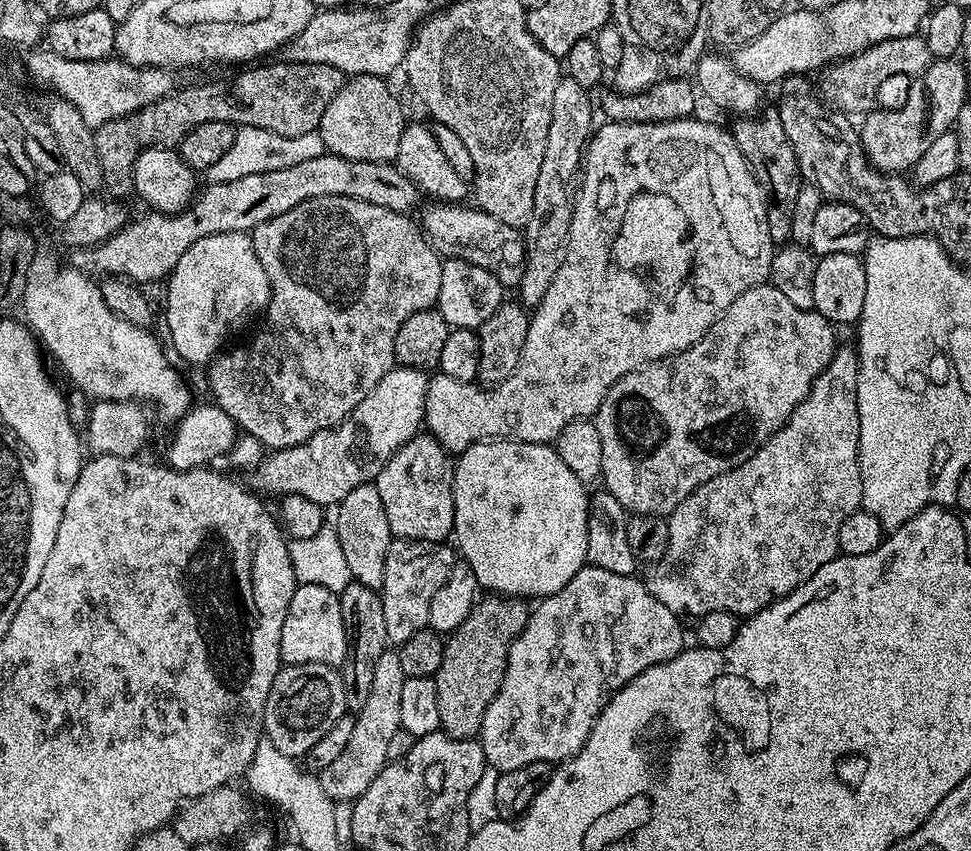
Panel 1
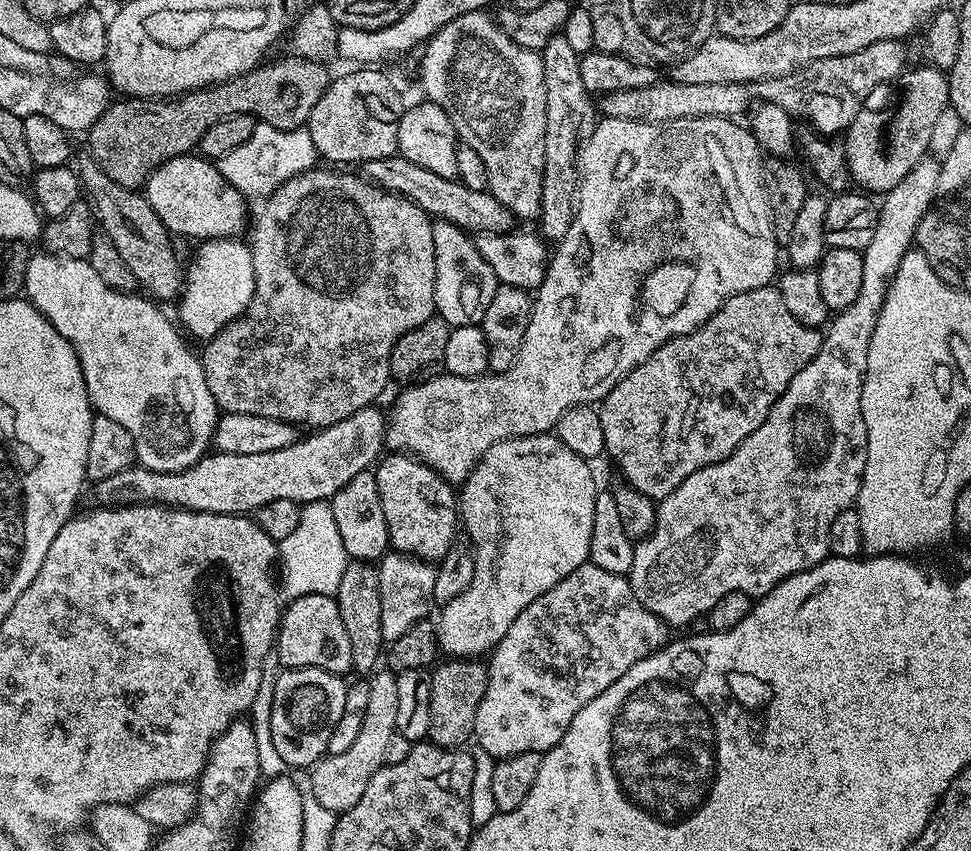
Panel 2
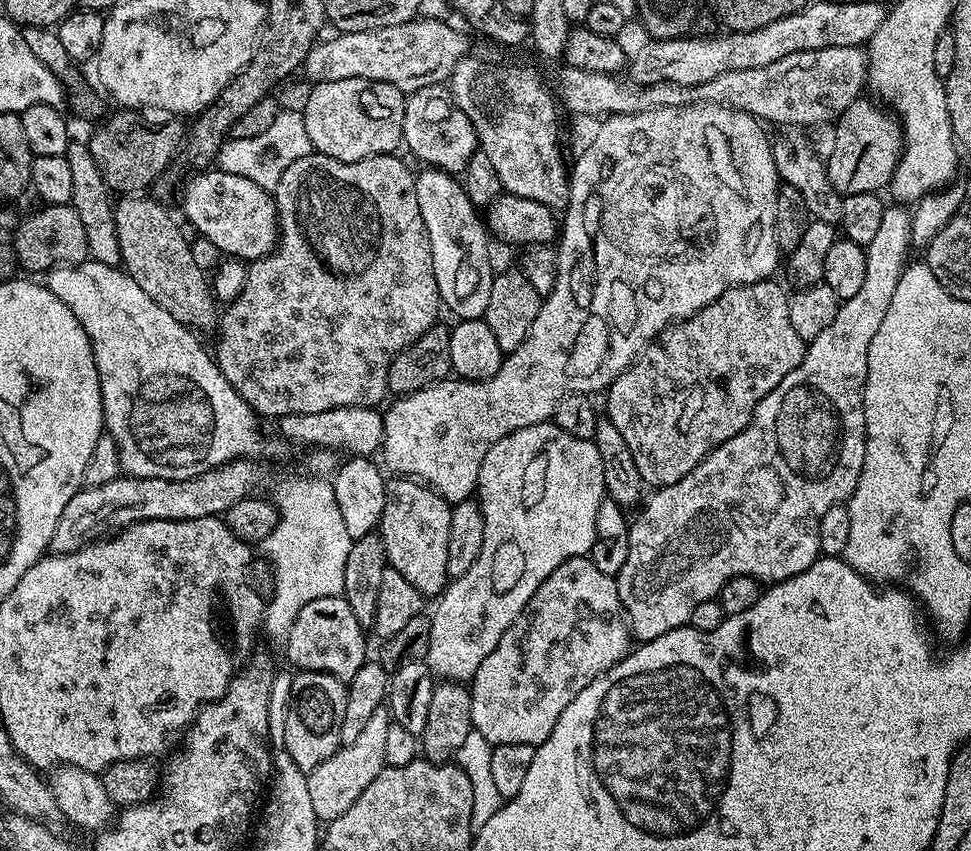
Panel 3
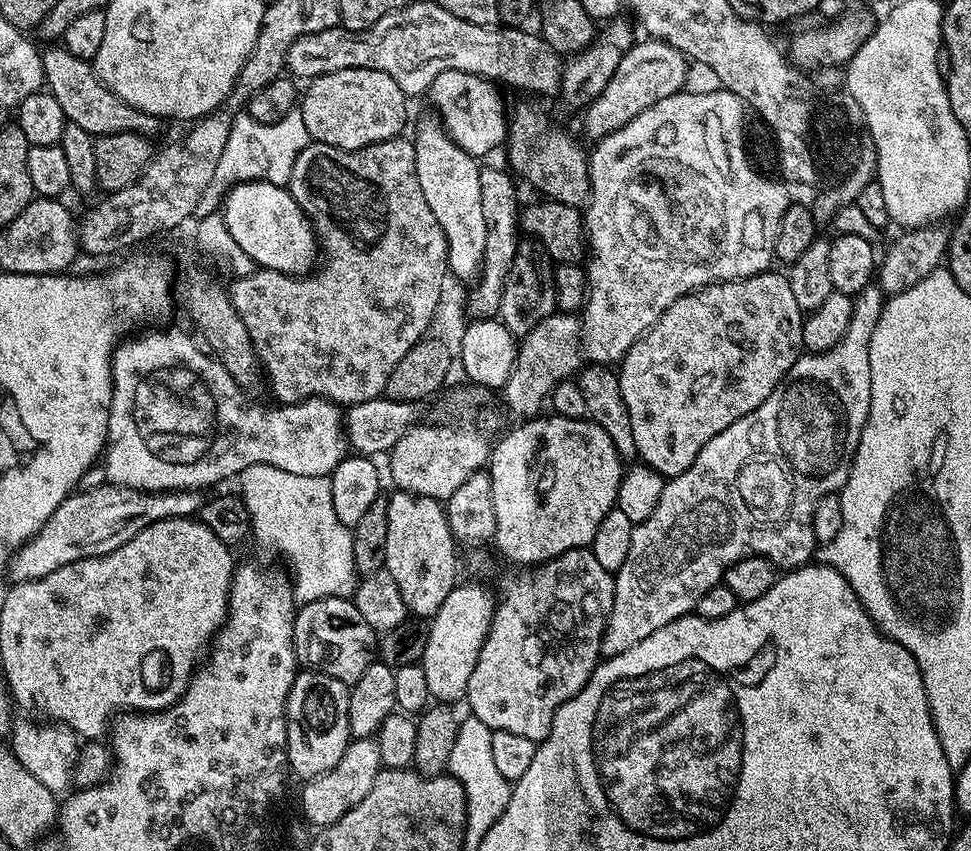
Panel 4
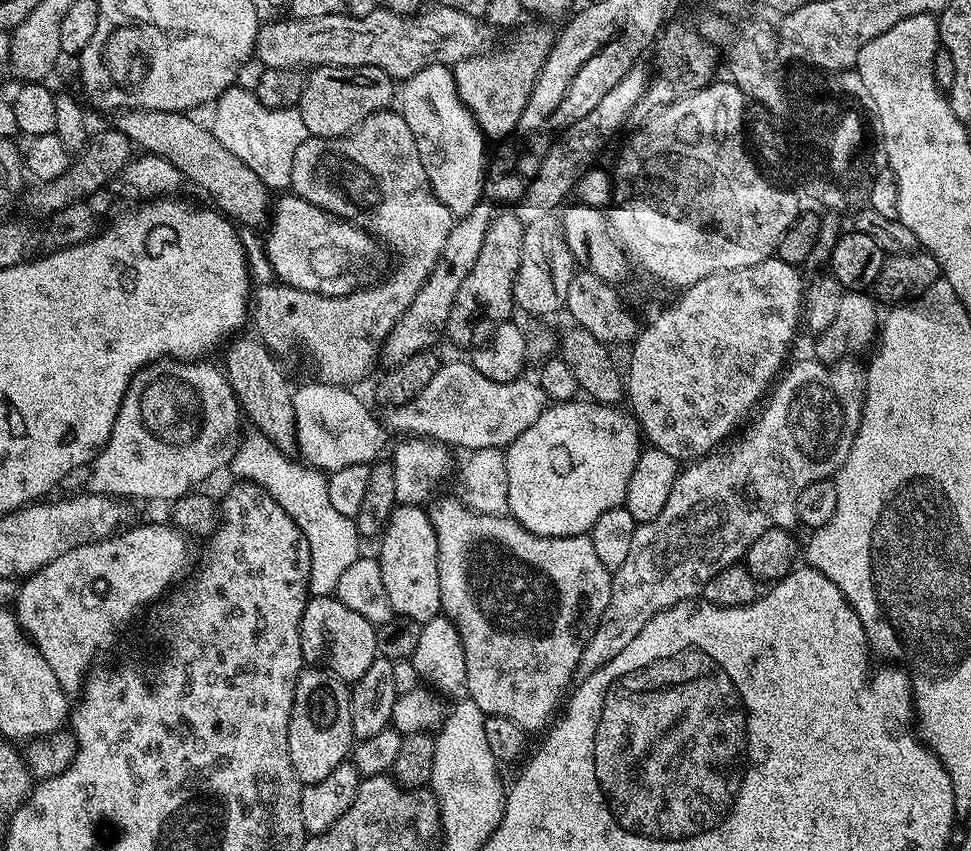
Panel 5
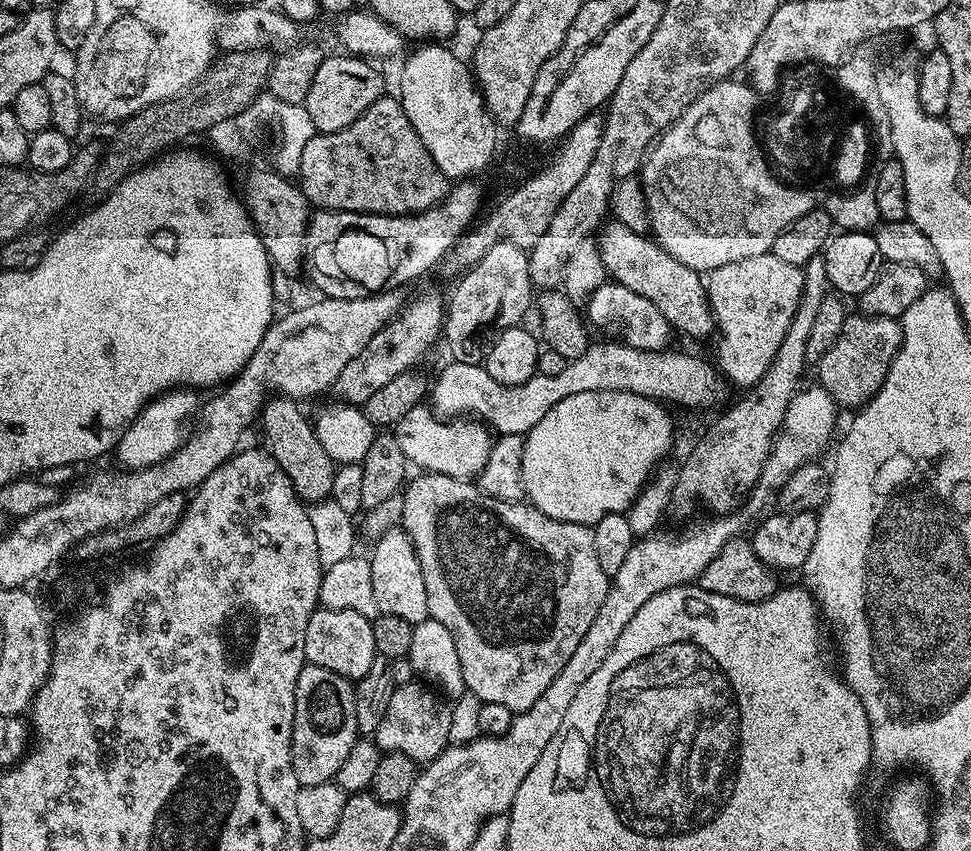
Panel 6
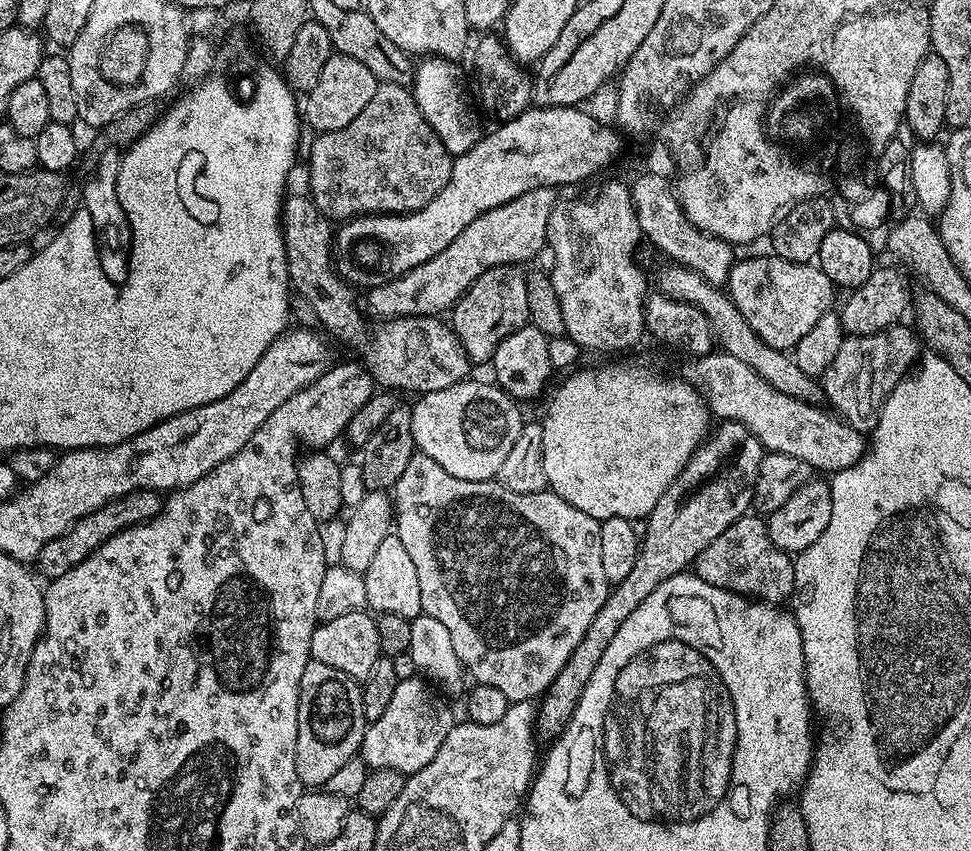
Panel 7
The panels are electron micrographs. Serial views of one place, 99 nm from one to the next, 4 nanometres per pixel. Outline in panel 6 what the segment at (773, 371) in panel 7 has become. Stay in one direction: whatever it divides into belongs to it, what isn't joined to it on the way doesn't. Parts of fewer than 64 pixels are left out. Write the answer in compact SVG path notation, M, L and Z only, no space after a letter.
M615 218L609 219L599 229L599 236L598 247L604 271L615 283L626 286L626 290L634 290L634 294L642 294L642 298L650 298L650 302L654 302L654 306L662 310L662 318L666 318L666 322L671 324L677 333L704 336L708 331L713 331L712 307L701 273L682 266L682 262L669 255L651 235L636 233Z

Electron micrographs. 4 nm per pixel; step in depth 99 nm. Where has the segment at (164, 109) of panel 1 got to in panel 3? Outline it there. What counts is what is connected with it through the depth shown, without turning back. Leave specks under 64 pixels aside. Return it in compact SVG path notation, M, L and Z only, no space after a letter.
M116 110L110 116L100 122L105 124L97 123L96 133L87 137L90 154L94 154L94 162L98 162L98 170L113 193L143 193L171 166L172 159L178 156L186 140L185 125L180 125L183 123L179 119L168 118L165 124L151 128L140 121L141 113L136 110Z

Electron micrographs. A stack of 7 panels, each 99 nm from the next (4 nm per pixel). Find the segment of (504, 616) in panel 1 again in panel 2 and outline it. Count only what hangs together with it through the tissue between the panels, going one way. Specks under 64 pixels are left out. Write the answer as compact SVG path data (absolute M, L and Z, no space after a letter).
M448 658L431 669L430 730L427 739L440 748L459 748L474 736L474 718L488 689L488 669L476 658Z

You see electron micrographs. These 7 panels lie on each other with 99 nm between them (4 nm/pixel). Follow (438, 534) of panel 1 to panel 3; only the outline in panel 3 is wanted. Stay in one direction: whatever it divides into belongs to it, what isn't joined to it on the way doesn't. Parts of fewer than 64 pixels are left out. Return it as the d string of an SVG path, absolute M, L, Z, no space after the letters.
M392 478L384 485L384 505L378 533L385 544L388 563L425 598L439 597L450 583L446 550L450 546L451 513L448 501L418 480Z

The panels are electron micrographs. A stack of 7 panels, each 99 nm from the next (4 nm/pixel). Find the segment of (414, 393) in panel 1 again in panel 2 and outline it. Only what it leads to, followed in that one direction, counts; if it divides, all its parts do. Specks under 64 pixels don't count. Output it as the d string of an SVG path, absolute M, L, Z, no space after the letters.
M373 406L358 410L350 414L350 418L313 431L282 450L270 450L270 454L213 451L181 472L155 472L133 466L99 481L95 485L96 496L100 499L97 501L104 506L164 504L167 508L231 516L255 513L270 502L278 502L278 498L290 498L301 506L316 501L328 502L350 482L350 478L354 478L354 474L369 471L381 459L386 448L386 416L378 409Z

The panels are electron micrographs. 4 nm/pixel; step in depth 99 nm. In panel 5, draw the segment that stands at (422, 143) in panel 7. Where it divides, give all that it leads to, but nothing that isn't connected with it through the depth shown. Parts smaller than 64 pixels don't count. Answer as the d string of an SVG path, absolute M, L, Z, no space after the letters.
M396 110L375 112L344 136L309 136L294 153L290 188L306 202L340 220L347 220L354 227L376 237L381 245L389 244L394 251L400 252L400 265L396 272L390 273L381 284L372 284L369 288L357 287L349 296L324 296L320 292L307 292L271 282L262 285L257 292L255 289L250 300L250 320L256 323L255 335L273 354L284 358L287 352L297 348L308 355L317 381L357 386L375 370L376 360L378 364L384 351L384 340L394 330L402 314L406 314L439 262L446 238L450 238L453 214L434 194L430 178L426 178L426 166L422 166L422 158L418 154L418 142L414 142L414 134L410 134L406 118Z

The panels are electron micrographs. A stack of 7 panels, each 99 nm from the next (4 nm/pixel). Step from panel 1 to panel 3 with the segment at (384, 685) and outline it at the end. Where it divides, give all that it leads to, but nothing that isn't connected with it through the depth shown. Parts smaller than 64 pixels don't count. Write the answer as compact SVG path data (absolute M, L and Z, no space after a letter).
M387 707L374 710L374 715L366 721L366 726L358 733L358 738L354 738L354 742L341 744L334 754L330 754L330 758L326 758L326 762L318 762L318 766L306 773L310 786L310 806L314 806L317 821L327 822L350 810L362 790L366 790L366 786L378 778L386 766L387 738L392 723Z

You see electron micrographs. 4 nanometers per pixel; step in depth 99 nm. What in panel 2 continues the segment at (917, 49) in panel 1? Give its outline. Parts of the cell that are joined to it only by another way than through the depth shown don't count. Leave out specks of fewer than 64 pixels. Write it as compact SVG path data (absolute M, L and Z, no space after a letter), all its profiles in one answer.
M883 40L874 42L874 46L866 46L854 54L842 54L841 56L831 56L816 60L813 64L805 64L804 67L796 69L795 72L770 78L769 80L758 80L752 84L727 84L726 82L702 82L701 84L687 84L678 82L671 78L657 79L655 84L647 84L641 88L631 88L621 92L605 92L599 97L598 108L604 116L614 118L626 118L627 120L637 120L638 122L650 122L651 124L661 124L671 120L681 120L691 116L727 116L729 118L740 118L740 115L747 113L753 107L754 102L765 104L777 104L782 106L794 118L800 116L804 120L812 120L811 127L815 131L829 137L843 134L848 131L850 122L865 107L868 95L875 90L879 84L884 84L887 80L895 81L897 77L905 71L904 48L900 40Z

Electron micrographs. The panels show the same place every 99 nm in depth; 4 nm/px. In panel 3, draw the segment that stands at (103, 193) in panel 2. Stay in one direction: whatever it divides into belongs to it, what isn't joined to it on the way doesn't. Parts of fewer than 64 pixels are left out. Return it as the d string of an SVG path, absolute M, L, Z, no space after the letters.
M124 194L115 201L114 222L120 247L120 262L125 272L142 291L154 298L170 318L193 330L215 329L218 308L210 289L210 280L200 269L186 237L180 233L172 216L148 194Z

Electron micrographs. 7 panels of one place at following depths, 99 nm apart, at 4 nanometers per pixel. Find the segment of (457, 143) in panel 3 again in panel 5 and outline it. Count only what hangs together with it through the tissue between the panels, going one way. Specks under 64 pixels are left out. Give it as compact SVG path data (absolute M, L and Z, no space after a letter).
M524 22L515 29L514 35L516 40L512 40L505 46L501 52L492 52L493 50L485 50L478 56L471 56L462 62L458 62L452 68L454 74L454 82L458 94L462 98L464 105L470 110L470 114L476 120L476 125L480 131L484 133L489 141L500 140L503 136L508 136L517 131L519 119L522 118L522 112L526 108L527 100L534 90L536 79L539 72L543 68L543 64L547 60L547 56L551 54L554 41L554 32L547 28L547 23L532 22L536 24L528 24Z

